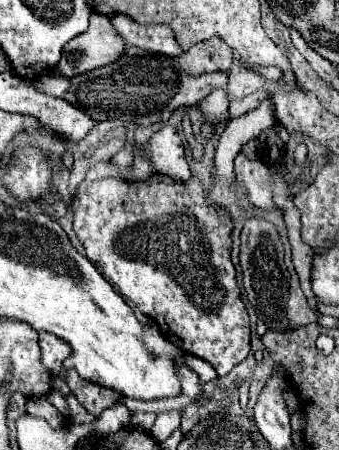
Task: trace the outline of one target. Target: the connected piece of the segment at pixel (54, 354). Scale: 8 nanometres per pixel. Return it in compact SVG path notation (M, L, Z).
M39 333L39 347L41 347L41 363L51 375L59 375L63 369L63 359L69 355L67 345L59 341L59 337L51 333Z

